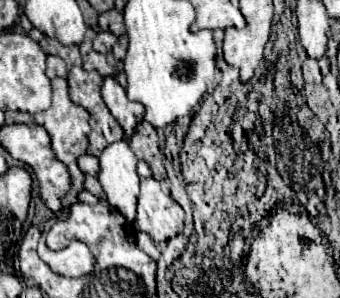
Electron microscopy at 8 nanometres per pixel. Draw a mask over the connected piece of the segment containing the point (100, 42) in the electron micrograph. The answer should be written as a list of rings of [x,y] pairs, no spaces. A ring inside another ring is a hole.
[[[100,31],[98,35],[96,35],[96,39],[94,39],[94,51],[98,51],[98,53],[110,53],[112,51],[112,45],[118,41],[118,37],[116,35],[112,35],[112,33],[108,33],[108,31]]]

